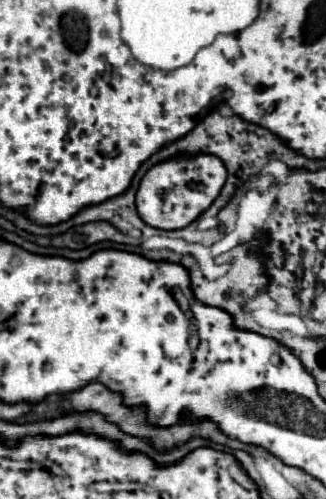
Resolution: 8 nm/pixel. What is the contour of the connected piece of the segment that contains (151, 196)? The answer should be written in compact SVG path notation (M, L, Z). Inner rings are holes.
M214 155L176 157L154 165L142 179L136 193L136 207L144 223L156 229L182 229L206 211L226 181L226 167Z

